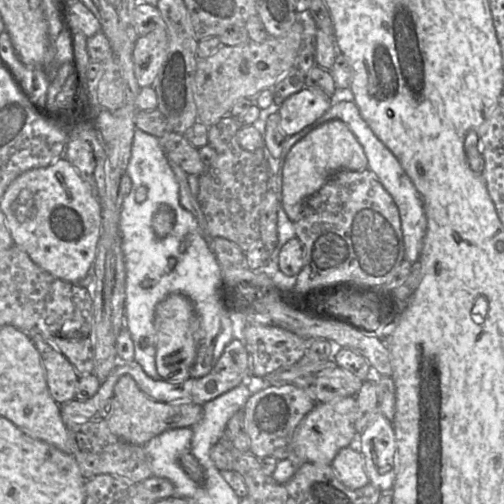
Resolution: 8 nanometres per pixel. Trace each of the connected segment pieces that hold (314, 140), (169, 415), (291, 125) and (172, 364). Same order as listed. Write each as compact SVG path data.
M339 119L325 122L312 130L289 151L283 167L283 208L292 222L299 219L305 201L339 170L364 170L368 161L363 147L347 125Z
M130 376L119 379L114 388L106 422L113 434L132 445L143 446L155 436L178 428L192 428L203 418L203 406L193 403L161 403L145 395Z
M303 88L289 96L280 106L280 128L292 136L312 125L332 105L332 99L316 88Z
M170 294L155 309L157 334L156 366L161 380L181 384L190 378L198 349L197 319L189 299L182 294Z

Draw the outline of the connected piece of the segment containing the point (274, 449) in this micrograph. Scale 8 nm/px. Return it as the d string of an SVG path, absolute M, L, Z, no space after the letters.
M295 385L271 386L254 392L243 410L251 453L258 459L266 456L277 460L293 458L295 430L316 404L303 389Z

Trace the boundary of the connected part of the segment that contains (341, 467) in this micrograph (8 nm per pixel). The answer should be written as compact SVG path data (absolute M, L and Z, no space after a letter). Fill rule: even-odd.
M342 448L331 463L337 479L350 489L359 489L369 483L364 459L357 449Z

